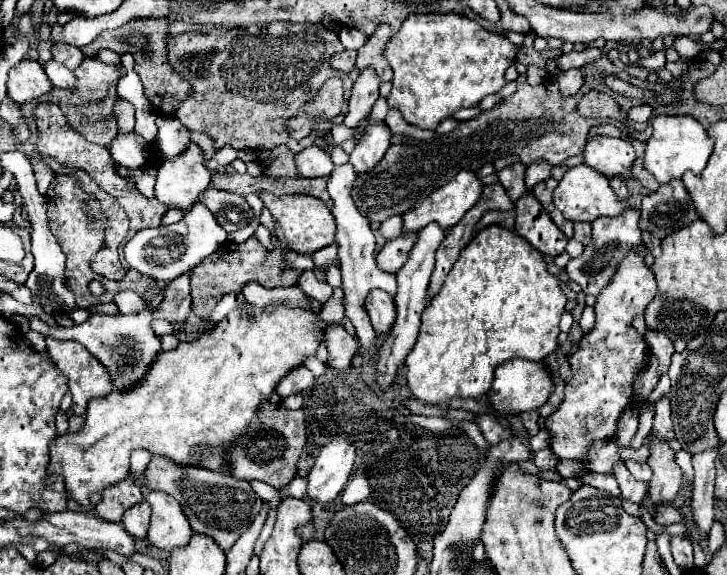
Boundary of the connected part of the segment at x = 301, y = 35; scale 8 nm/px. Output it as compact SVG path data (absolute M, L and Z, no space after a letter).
M169 21L169 35L167 35L167 61L173 67L173 71L181 73L185 81L193 85L193 93L185 101L181 101L179 109L175 111L175 117L185 123L191 131L207 133L215 139L215 147L233 145L235 149L273 149L277 145L287 145L293 153L299 153L301 149L315 145L319 137L325 137L331 129L331 123L325 123L321 131L313 131L309 137L301 141L293 141L289 137L289 131L285 129L285 121L295 117L295 113L311 99L311 93L317 93L321 85L329 77L339 77L343 81L345 99L347 103L342 107L342 122L348 112L349 93L351 93L351 79L349 75L331 69L329 57L337 51L343 51L343 45L337 37L337 33L327 31L321 25L313 23L269 23L269 25L255 25L255 27L233 27L225 29L219 25L193 25L185 21Z

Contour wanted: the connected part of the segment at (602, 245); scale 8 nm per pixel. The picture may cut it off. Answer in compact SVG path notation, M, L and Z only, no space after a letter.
M631 207L631 209L623 211L621 217L619 215L617 217L599 217L599 219L595 219L591 223L593 225L591 243L585 247L581 257L571 259L567 263L567 267L565 267L565 273L569 275L569 279L575 281L577 285L581 285L583 293L597 297L611 283L611 279L613 279L613 275L617 271L617 265L625 259L625 255L629 251L635 251L639 257L647 255L647 249L643 245L637 221L639 221L639 211Z

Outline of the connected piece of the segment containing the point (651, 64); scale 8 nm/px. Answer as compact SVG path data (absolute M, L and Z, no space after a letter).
M653 51L649 57L641 59L639 65L641 67L647 67L647 69L653 69L653 71L661 69L665 65L665 51Z

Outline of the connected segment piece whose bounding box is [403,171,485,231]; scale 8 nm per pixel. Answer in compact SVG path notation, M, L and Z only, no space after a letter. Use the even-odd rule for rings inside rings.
M461 171L449 185L431 193L429 201L417 201L417 205L403 215L403 231L419 231L431 221L437 221L443 229L451 229L465 211L479 201L483 187L477 173Z

